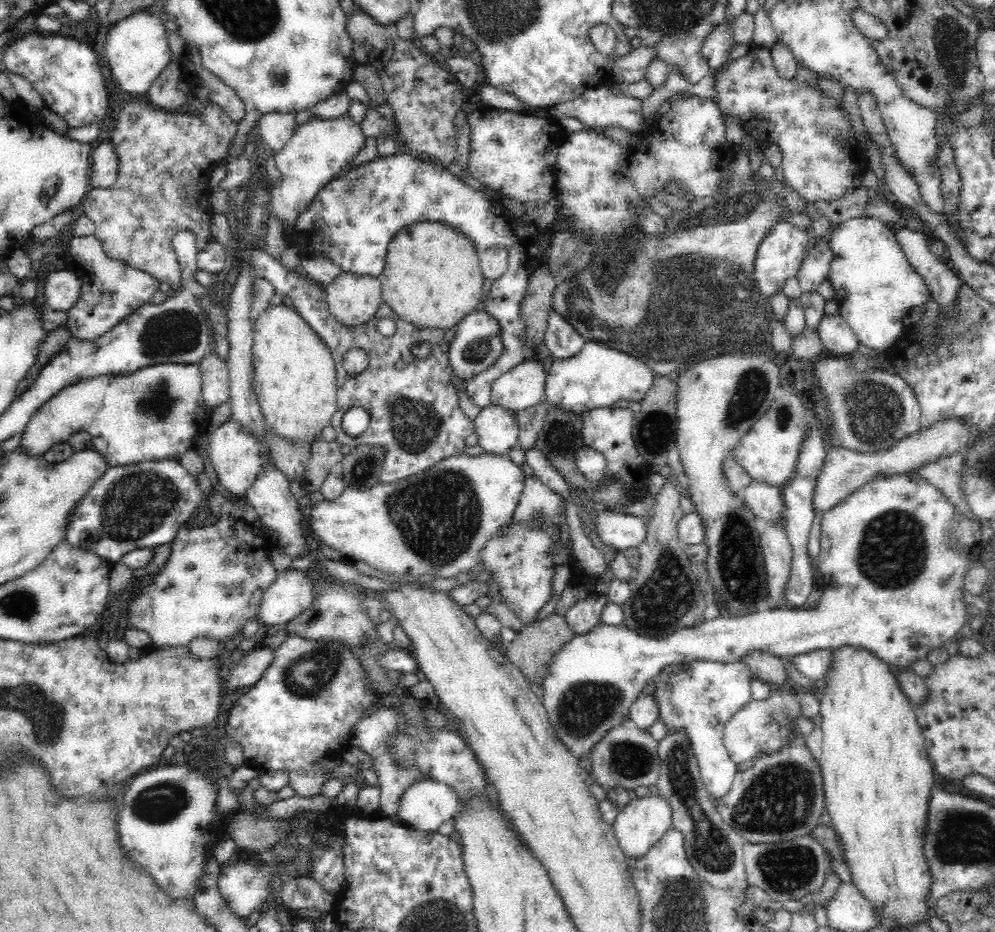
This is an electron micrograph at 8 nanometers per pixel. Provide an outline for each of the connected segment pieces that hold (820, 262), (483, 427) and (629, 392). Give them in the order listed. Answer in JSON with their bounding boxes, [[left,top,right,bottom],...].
[[796,240,831,292],[473,403,519,456],[544,341,655,414]]

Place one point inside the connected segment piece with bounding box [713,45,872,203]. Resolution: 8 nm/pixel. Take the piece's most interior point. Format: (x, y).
(822, 156)

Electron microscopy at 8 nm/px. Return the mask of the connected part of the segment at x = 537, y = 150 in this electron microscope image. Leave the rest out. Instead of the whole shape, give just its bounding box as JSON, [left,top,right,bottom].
[463,87,568,202]

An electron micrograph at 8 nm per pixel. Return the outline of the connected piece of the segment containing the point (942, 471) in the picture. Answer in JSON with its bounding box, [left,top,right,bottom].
[916,452,978,519]

